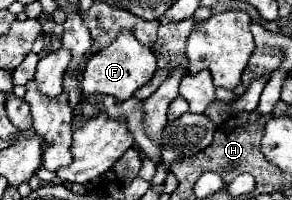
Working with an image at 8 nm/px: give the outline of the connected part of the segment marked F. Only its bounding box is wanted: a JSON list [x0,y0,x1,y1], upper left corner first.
[83,30,157,102]

